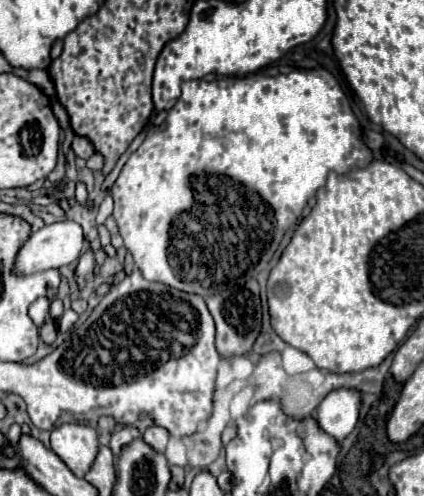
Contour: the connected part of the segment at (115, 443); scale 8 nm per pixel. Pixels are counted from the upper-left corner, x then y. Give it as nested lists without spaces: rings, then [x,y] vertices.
[[[135,426],[115,430],[113,436],[111,436],[111,444],[109,444],[109,448],[111,448],[111,450],[115,452],[115,456],[117,456],[117,450],[121,450],[121,446],[129,444],[129,442],[131,442],[133,438],[137,438],[137,436],[141,436],[141,430],[135,428]]]

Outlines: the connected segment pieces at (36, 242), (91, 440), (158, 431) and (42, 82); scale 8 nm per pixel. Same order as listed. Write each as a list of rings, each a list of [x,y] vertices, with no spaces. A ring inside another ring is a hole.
[[[73,220],[49,224],[31,234],[17,254],[17,274],[35,274],[75,262],[83,248],[83,230]]]
[[[87,422],[61,424],[51,432],[51,450],[77,478],[83,478],[99,452],[97,428]]]
[[[153,424],[153,426],[149,426],[149,428],[145,430],[143,438],[145,438],[145,442],[149,442],[155,450],[165,452],[165,446],[167,446],[167,440],[169,440],[169,432],[167,432],[165,428]]]
[[[31,70],[29,76],[27,76],[27,80],[29,80],[31,84],[39,86],[47,96],[55,96],[55,86],[53,86],[53,82],[49,80],[49,74],[47,74],[45,70]]]

